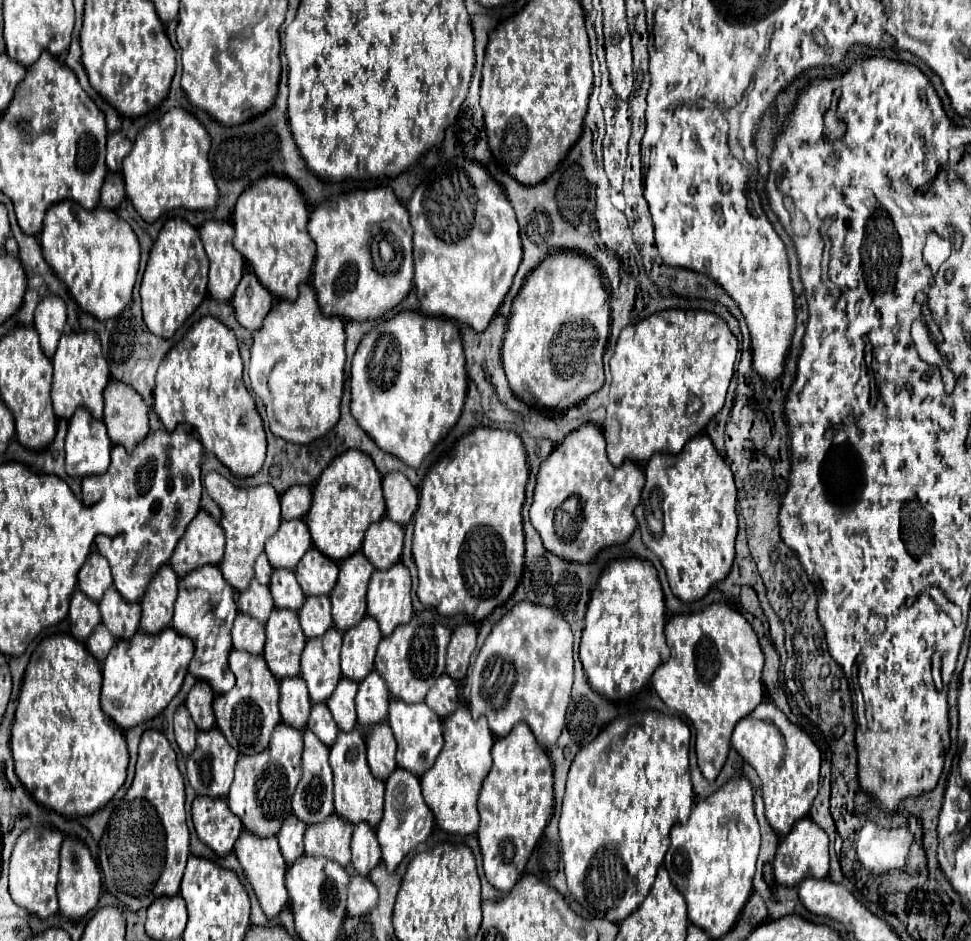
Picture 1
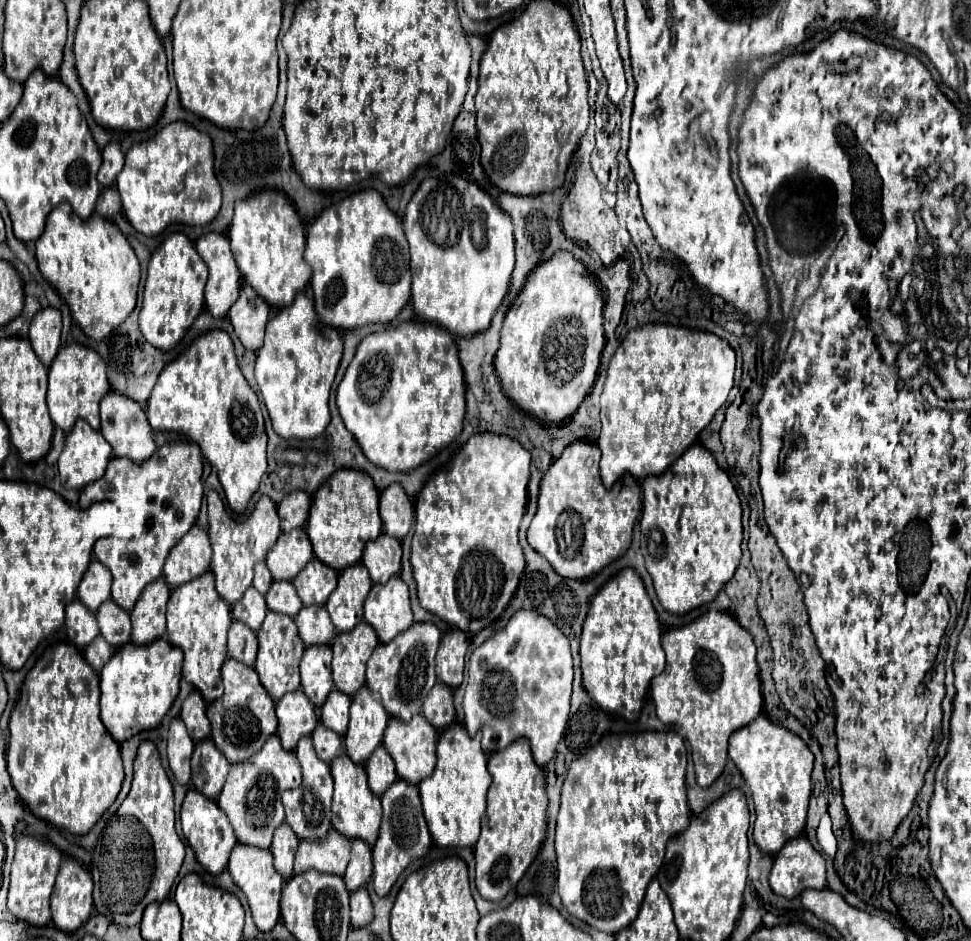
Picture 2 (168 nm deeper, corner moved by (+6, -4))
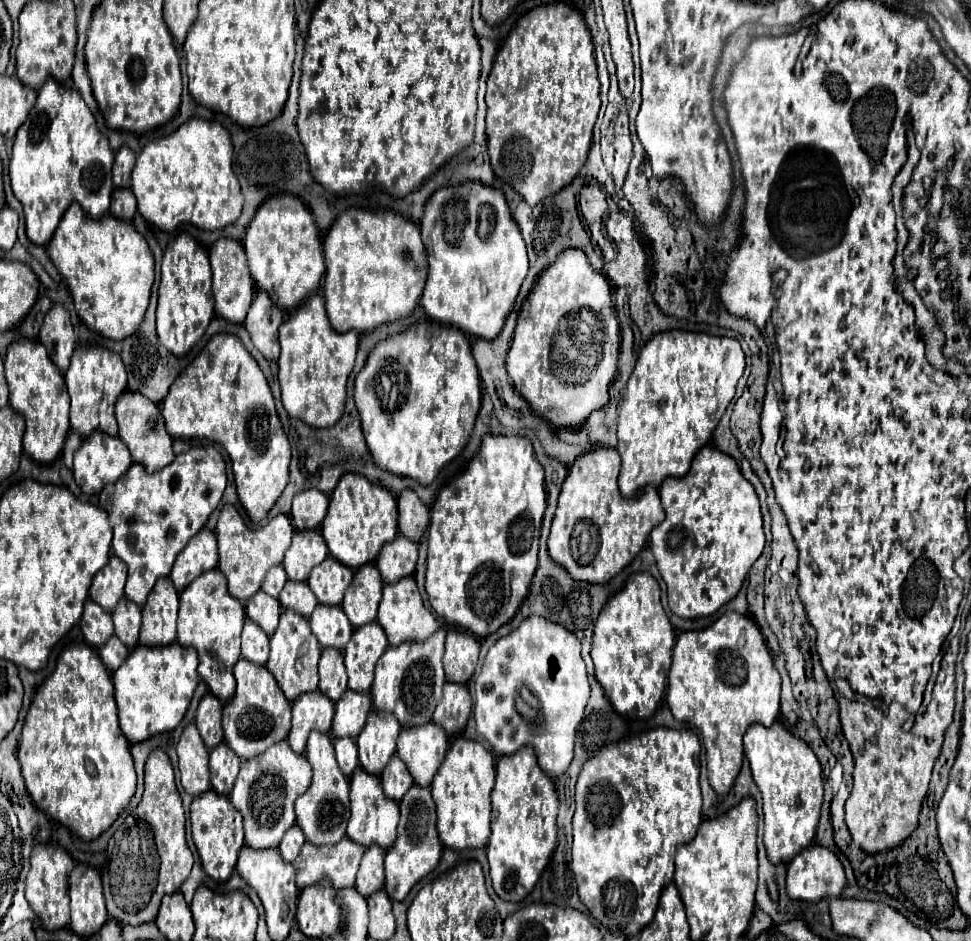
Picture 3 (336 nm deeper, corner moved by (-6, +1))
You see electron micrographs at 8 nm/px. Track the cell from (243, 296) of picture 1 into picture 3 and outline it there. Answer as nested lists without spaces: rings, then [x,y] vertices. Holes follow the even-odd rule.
[[[263,290],[255,294],[255,300],[247,312],[245,328],[251,334],[255,348],[267,358],[277,360],[279,356],[279,342],[277,342],[277,328],[283,322],[283,312],[271,300],[271,296]]]

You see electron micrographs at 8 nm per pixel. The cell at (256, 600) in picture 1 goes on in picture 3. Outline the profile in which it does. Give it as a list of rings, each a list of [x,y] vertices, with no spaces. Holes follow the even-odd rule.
[[[259,590],[255,596],[251,596],[245,602],[245,610],[247,610],[247,618],[257,622],[269,636],[275,632],[281,616],[281,604],[277,598]]]

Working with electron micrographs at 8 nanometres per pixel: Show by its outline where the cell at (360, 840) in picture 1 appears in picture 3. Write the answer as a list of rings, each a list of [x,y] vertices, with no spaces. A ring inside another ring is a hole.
[[[371,844],[365,850],[365,856],[363,856],[359,872],[357,872],[357,882],[355,882],[359,894],[363,894],[365,898],[371,896],[373,892],[381,890],[385,884],[383,858],[385,858],[385,850],[377,844]]]

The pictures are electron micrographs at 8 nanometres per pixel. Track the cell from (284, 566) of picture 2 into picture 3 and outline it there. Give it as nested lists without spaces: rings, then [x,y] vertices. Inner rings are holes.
[[[319,530],[295,532],[293,542],[283,558],[283,568],[289,580],[307,580],[313,566],[327,558],[327,546]]]

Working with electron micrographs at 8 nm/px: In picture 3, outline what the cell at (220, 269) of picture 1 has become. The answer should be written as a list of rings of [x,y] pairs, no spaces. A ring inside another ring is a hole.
[[[219,238],[217,242],[211,244],[209,258],[213,268],[213,296],[215,296],[217,316],[235,324],[243,324],[249,304],[253,302],[253,296],[255,296],[255,284],[249,274],[249,266],[247,266],[247,258],[241,242],[233,238]]]

